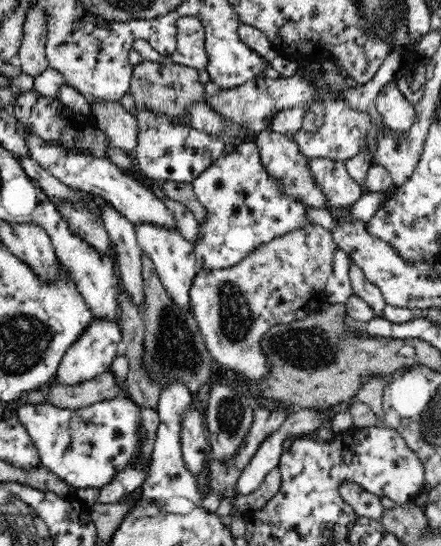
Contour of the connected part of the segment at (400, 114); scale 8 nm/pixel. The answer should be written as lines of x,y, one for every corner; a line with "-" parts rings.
395,81
385,83
376,99
377,111
382,115
384,125
395,131
408,132
418,111
403,97

